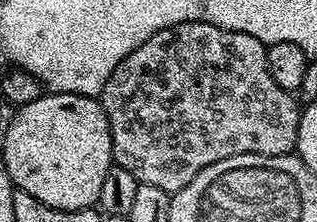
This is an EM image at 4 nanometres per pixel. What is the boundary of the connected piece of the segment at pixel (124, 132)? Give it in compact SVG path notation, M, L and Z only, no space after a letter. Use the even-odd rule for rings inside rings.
M188 21L179 23L175 27L167 27L151 39L147 39L131 55L127 55L111 71L111 79L103 87L100 98L103 111L107 115L107 123L111 127L111 143L113 144L113 160L123 171L131 171L135 175L138 185L150 185L159 187L159 191L167 194L178 193L199 171L211 167L211 163L219 163L223 159L231 159L235 155L267 155L268 157L284 157L292 154L297 147L297 136L299 135L299 123L301 122L301 109L299 101L294 94L289 93L275 79L271 79L271 71L267 71L267 46L255 35L243 35L239 31L227 31L223 27L215 27L211 23L202 21Z

